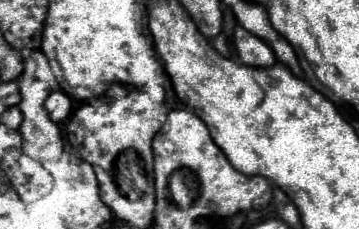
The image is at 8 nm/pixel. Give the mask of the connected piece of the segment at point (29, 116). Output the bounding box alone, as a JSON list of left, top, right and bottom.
[18,58,62,162]

